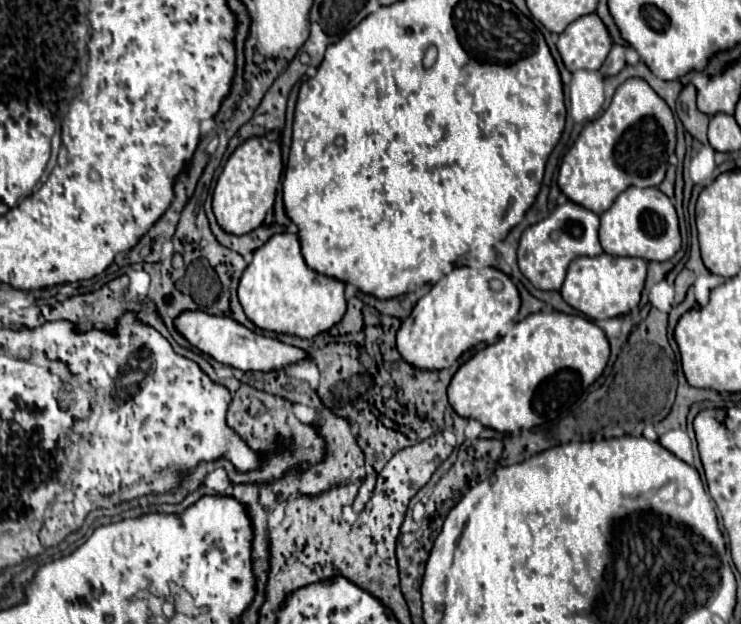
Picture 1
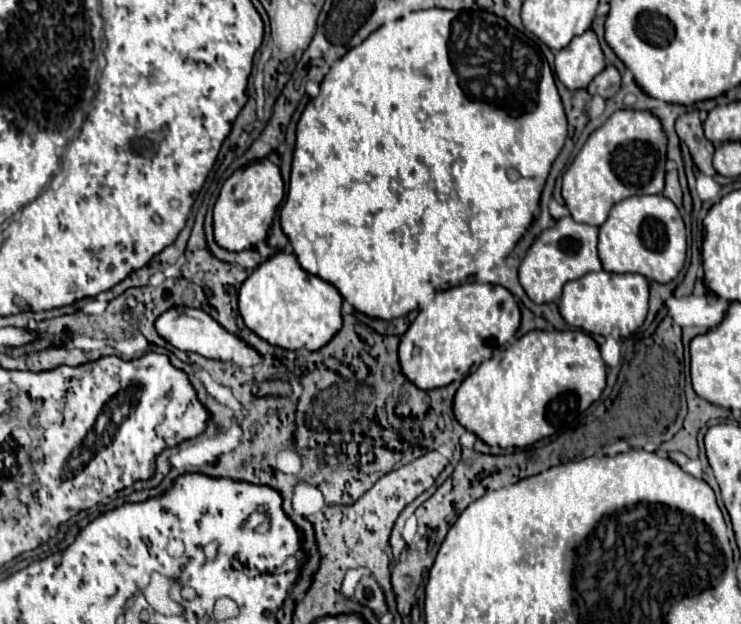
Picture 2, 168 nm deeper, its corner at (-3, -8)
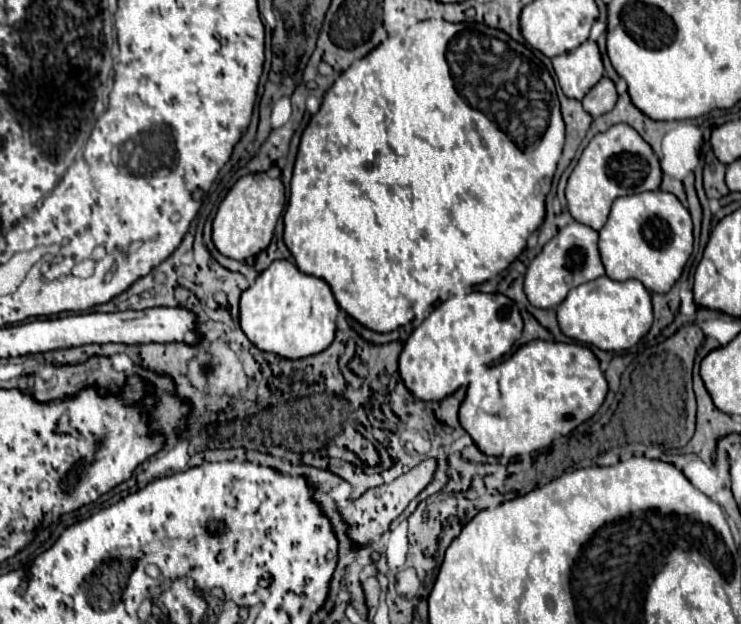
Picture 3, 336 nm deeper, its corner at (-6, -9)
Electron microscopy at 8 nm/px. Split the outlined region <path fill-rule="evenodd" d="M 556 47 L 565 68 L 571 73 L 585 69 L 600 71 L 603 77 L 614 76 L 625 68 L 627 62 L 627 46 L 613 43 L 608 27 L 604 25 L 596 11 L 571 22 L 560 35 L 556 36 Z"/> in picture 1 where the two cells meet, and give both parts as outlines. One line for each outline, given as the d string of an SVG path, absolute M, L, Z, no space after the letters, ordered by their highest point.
M596 11L574 20L556 36L557 50L571 73L580 69L599 71L612 45L610 31Z
M613 43L612 49L608 53L608 57L599 71L603 77L614 76L621 72L627 62L627 46Z

